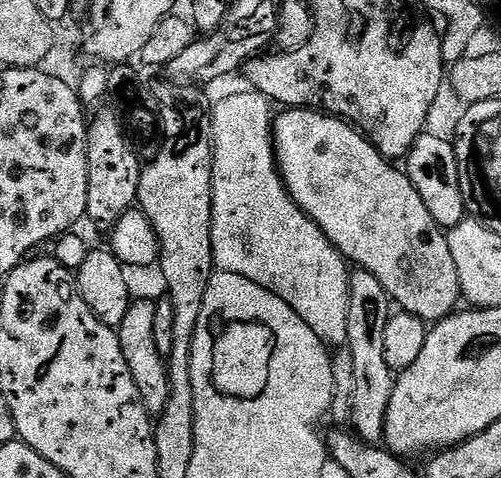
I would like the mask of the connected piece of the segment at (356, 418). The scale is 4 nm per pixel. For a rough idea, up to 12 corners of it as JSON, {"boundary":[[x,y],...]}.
{"boundary":[[350,275],[350,427],[385,436],[395,374],[380,279]]}

